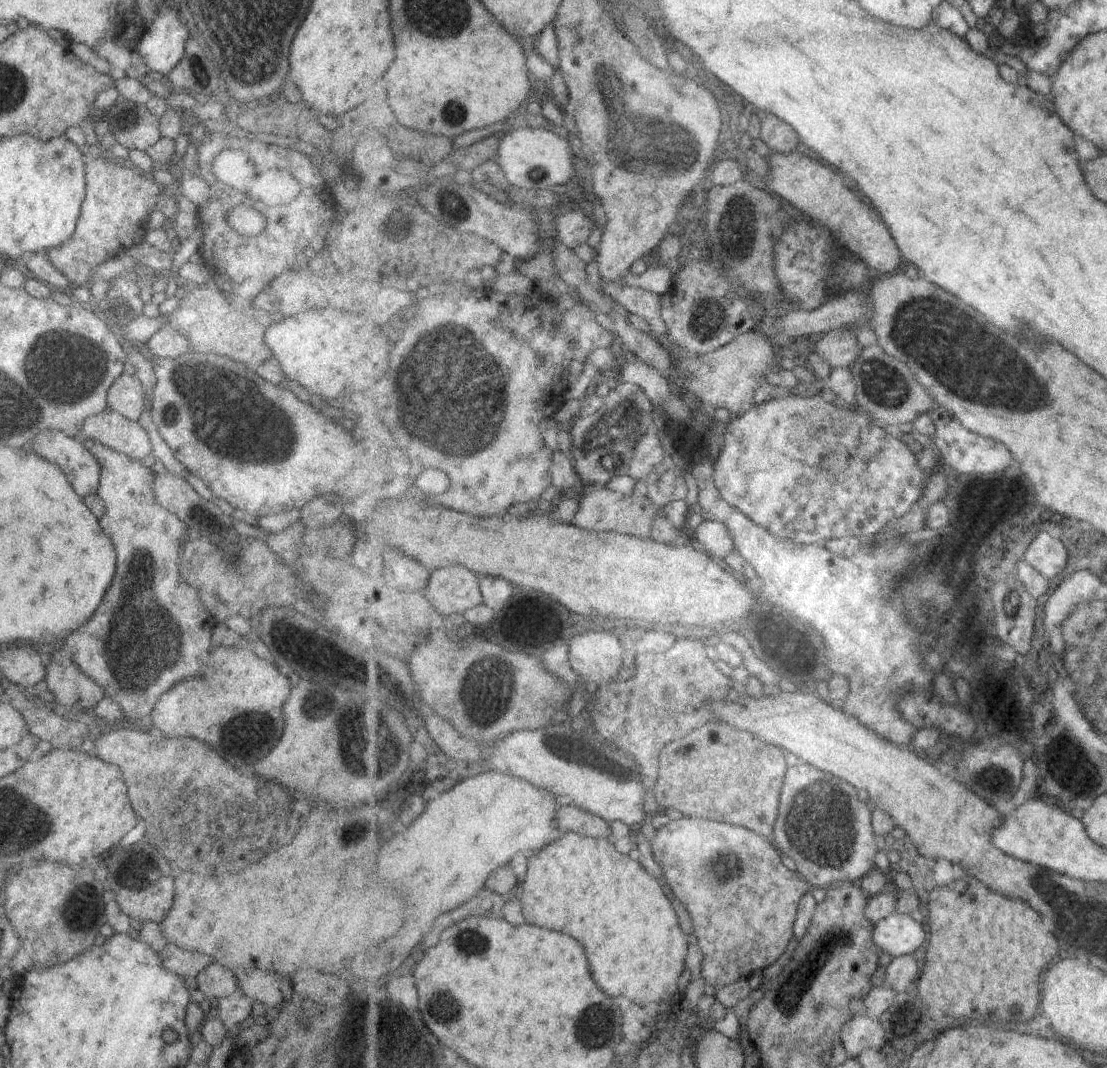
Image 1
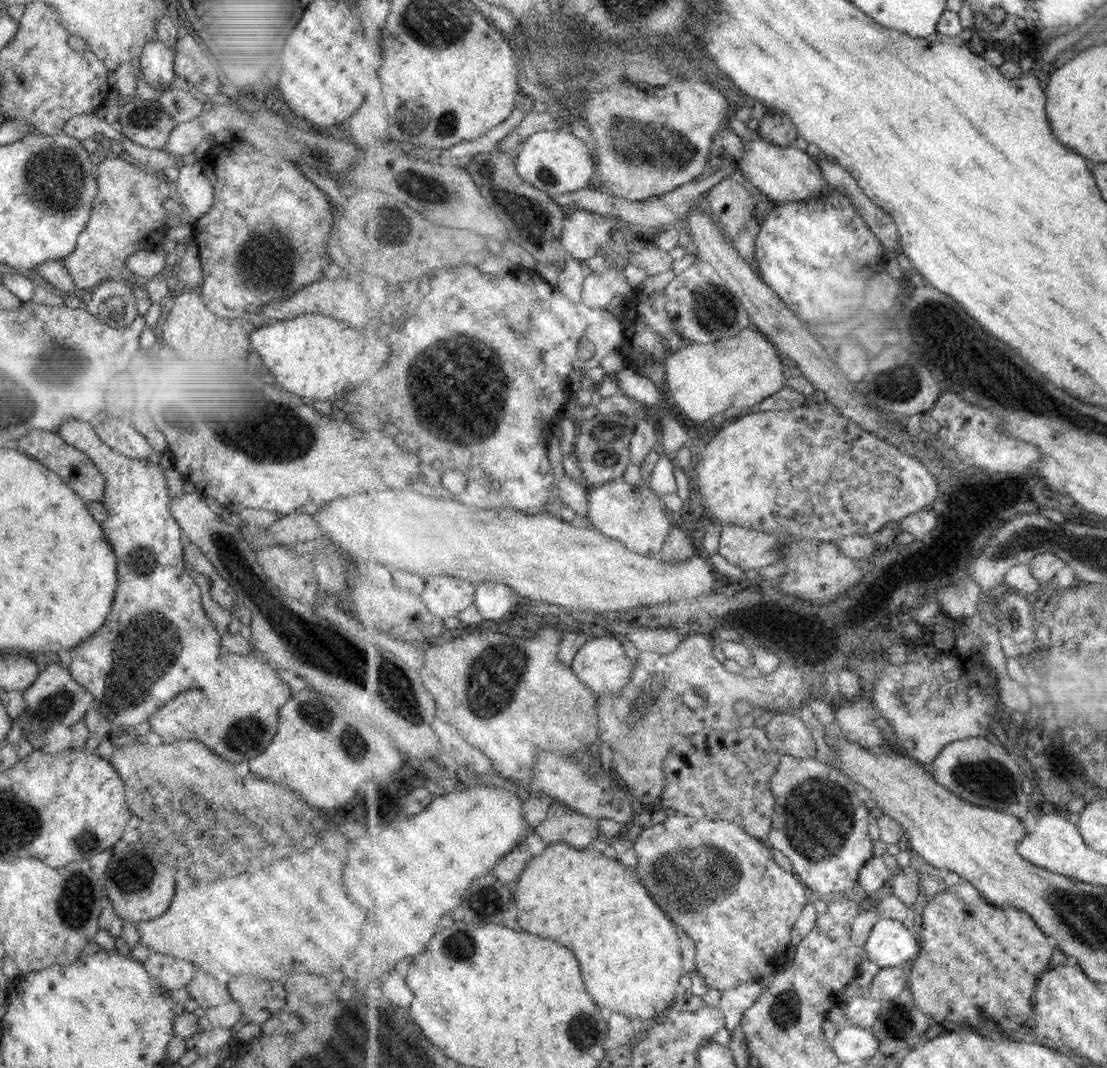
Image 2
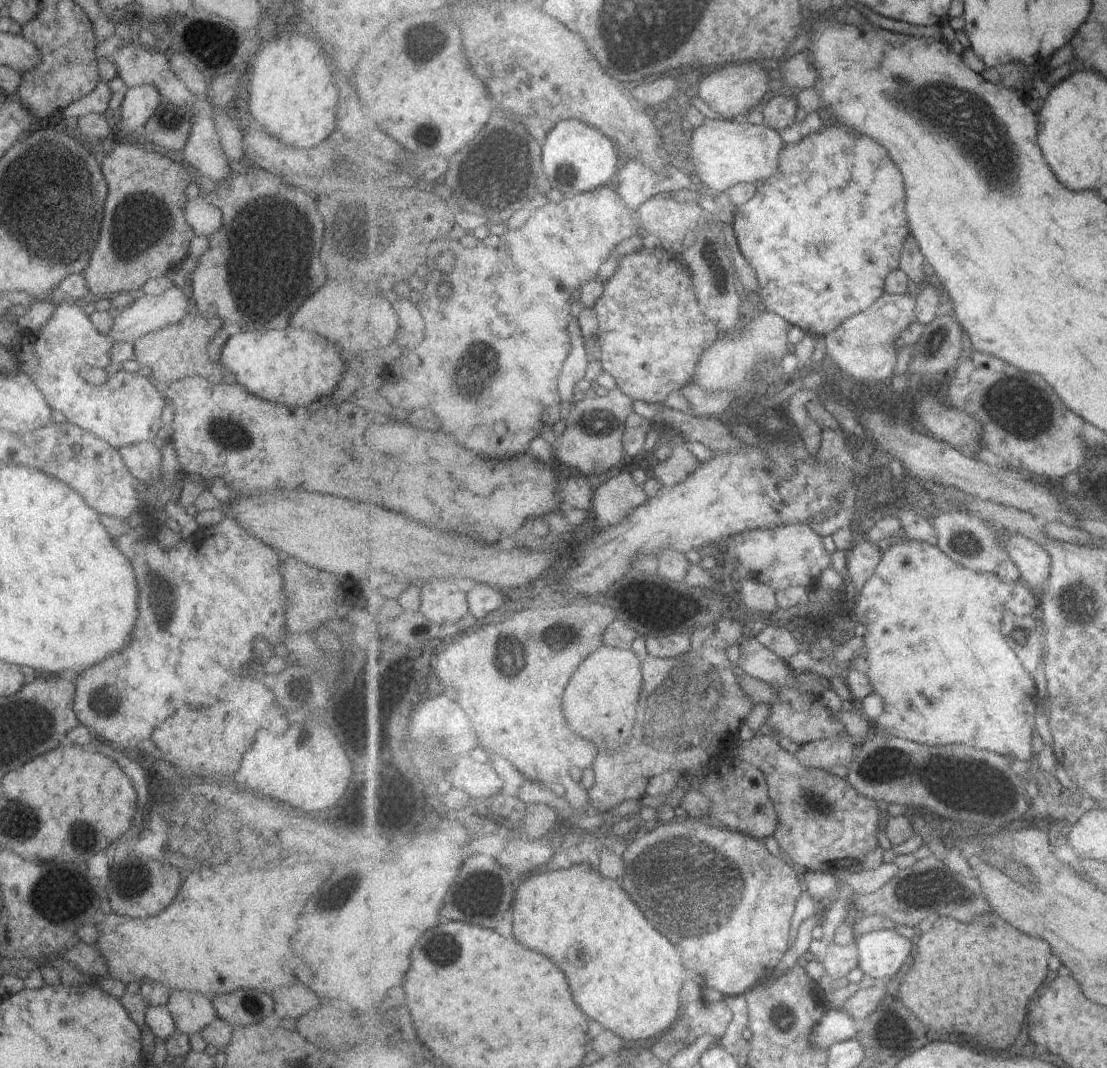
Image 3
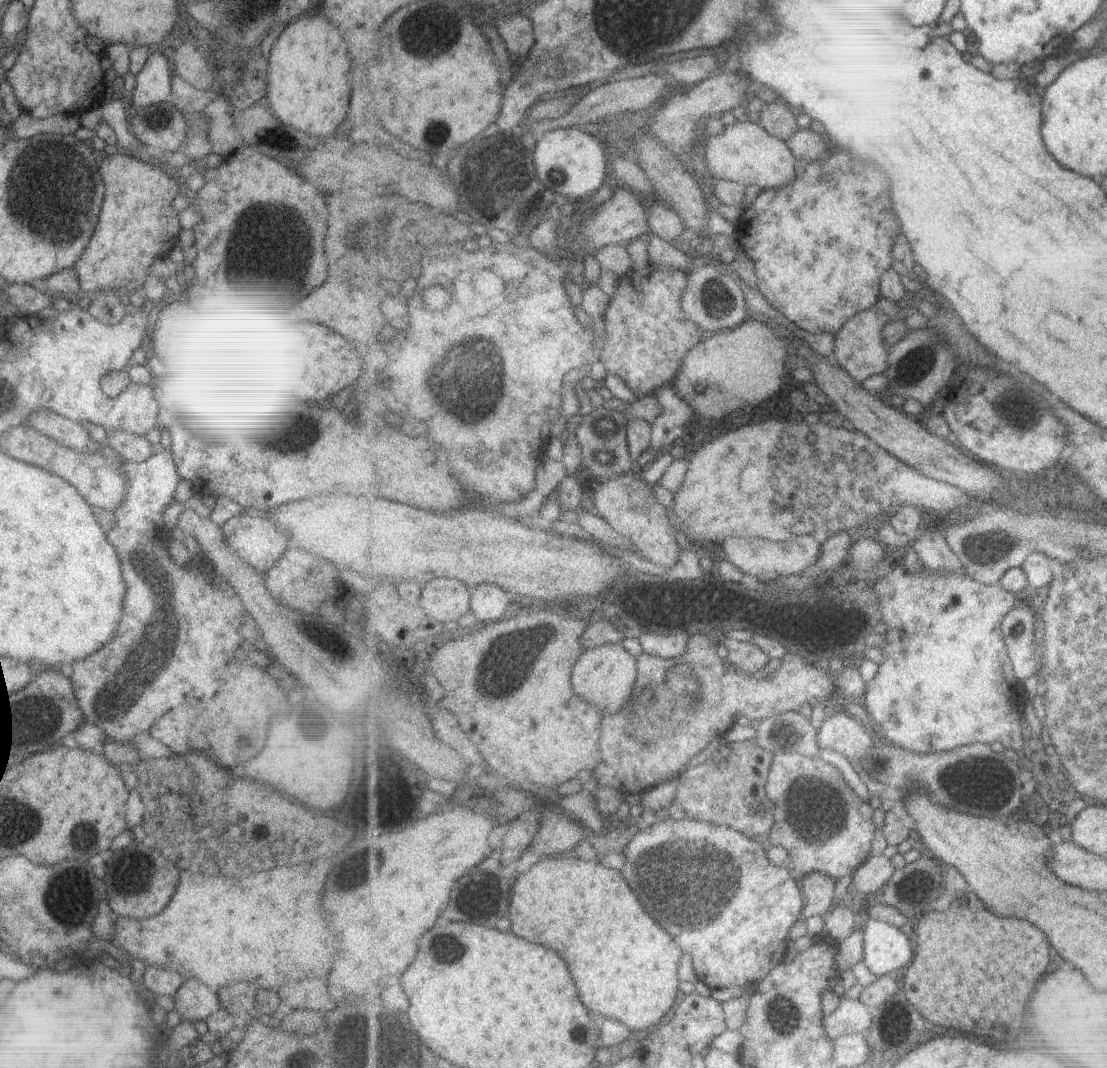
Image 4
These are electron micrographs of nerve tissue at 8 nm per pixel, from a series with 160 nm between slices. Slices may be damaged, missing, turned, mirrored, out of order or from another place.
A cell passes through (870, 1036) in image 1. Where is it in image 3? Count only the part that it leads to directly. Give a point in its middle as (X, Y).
(844, 1058)

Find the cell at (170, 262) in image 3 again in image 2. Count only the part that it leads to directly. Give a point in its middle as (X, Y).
(126, 216)

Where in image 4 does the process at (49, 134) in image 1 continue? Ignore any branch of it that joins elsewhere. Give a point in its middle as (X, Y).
(55, 74)

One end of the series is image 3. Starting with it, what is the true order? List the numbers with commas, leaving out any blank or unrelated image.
3, 4, 2, 1

